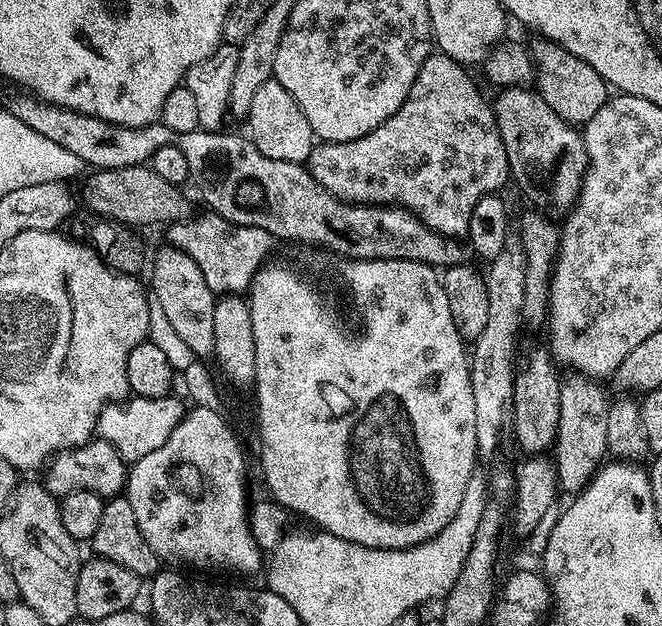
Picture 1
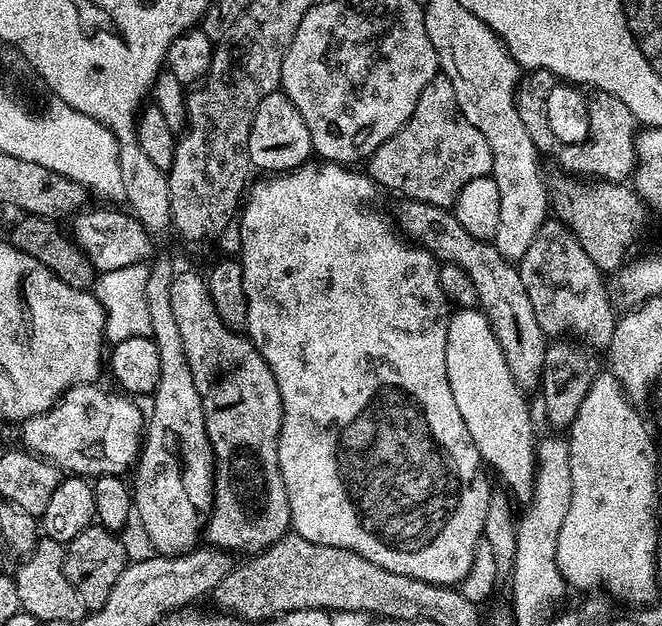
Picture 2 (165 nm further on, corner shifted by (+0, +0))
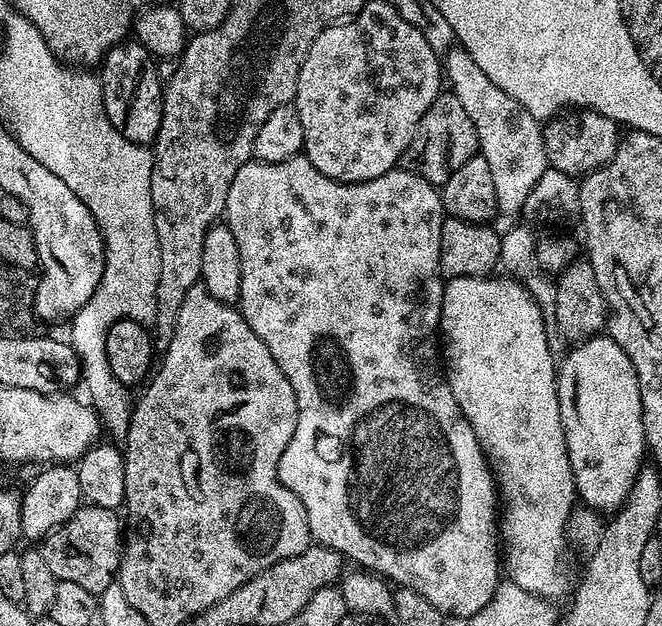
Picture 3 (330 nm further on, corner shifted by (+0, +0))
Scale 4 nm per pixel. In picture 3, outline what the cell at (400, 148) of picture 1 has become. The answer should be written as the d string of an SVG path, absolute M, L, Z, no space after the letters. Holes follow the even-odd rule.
M442 94L432 103L430 110L426 110L410 146L404 151L403 163L411 171L426 178L426 182L442 186L450 178L450 174L454 174L454 170L462 166L462 162L470 162L470 158L477 155L479 146L474 122L470 114L466 114L462 102L458 102L454 95Z

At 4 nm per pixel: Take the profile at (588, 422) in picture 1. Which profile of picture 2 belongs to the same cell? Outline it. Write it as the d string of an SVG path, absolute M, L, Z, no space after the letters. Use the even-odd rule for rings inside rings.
M555 218L545 220L538 234L534 234L534 242L530 242L530 250L526 250L526 254L518 261L518 267L522 286L526 286L526 295L534 306L534 318L538 318L538 326L542 326L545 337L560 338L571 334L587 342L593 349L608 349L610 338L614 338L618 316L617 313L612 313L612 300L604 285L605 273L594 266L594 262L590 262L590 254L582 250L582 242L564 223Z

